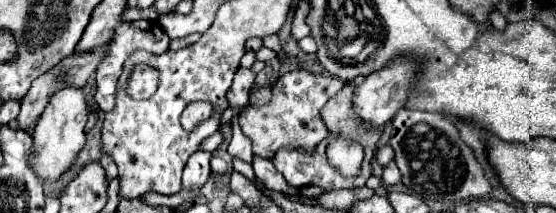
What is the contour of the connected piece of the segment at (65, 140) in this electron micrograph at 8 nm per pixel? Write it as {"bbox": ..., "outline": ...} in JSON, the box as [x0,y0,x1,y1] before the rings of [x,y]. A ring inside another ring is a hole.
{"bbox":[27,86,89,184],"outline":[[[69,86],[69,88],[59,90],[51,98],[51,102],[43,110],[43,114],[39,116],[35,130],[33,130],[33,152],[31,152],[27,164],[31,166],[31,170],[43,184],[57,182],[73,166],[79,152],[85,148],[87,112],[89,112],[89,106],[87,106],[85,92],[81,88]]]}

